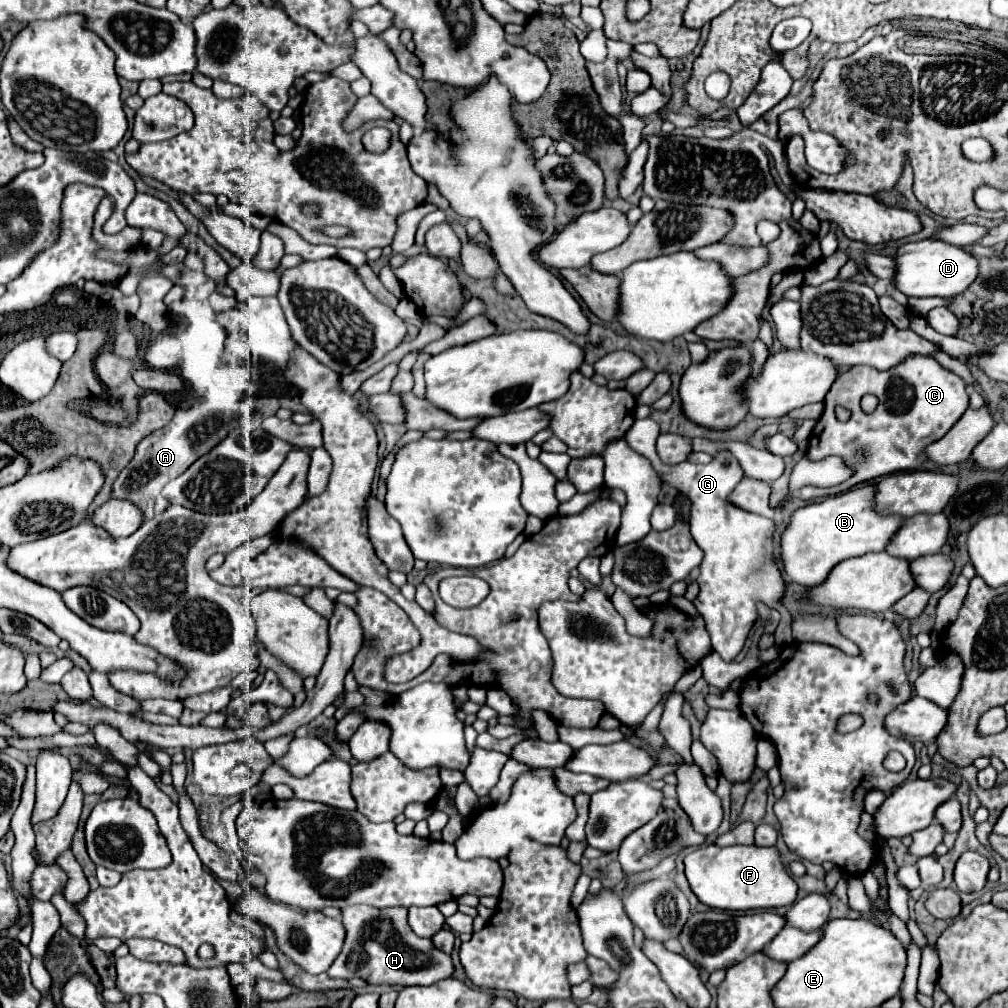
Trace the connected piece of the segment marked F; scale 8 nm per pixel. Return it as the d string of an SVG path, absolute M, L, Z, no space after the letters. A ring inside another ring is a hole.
M699 846L685 856L685 876L693 894L711 908L759 910L779 908L795 902L797 884L785 872L777 848L759 846Z

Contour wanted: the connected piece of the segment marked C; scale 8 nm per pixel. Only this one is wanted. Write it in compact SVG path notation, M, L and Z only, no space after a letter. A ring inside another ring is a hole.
M909 356L891 370L869 370L869 366L853 366L837 376L829 394L825 396L825 410L815 424L815 432L809 438L807 458L821 460L825 456L841 456L855 468L855 474L835 488L813 488L805 486L797 492L801 500L817 500L833 494L841 494L855 484L875 480L879 476L917 470L923 464L923 448L931 442L943 438L949 428L965 414L969 408L969 396L965 392L965 382L939 366L933 356ZM863 394L873 394L879 398L875 412L865 414L859 406ZM835 406L851 410L847 422L837 420Z

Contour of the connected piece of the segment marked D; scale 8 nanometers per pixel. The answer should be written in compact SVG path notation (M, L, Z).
M935 238L903 242L895 250L893 258L895 258L895 276L891 282L905 296L953 298L965 292L967 286L977 278L977 260L969 252Z

